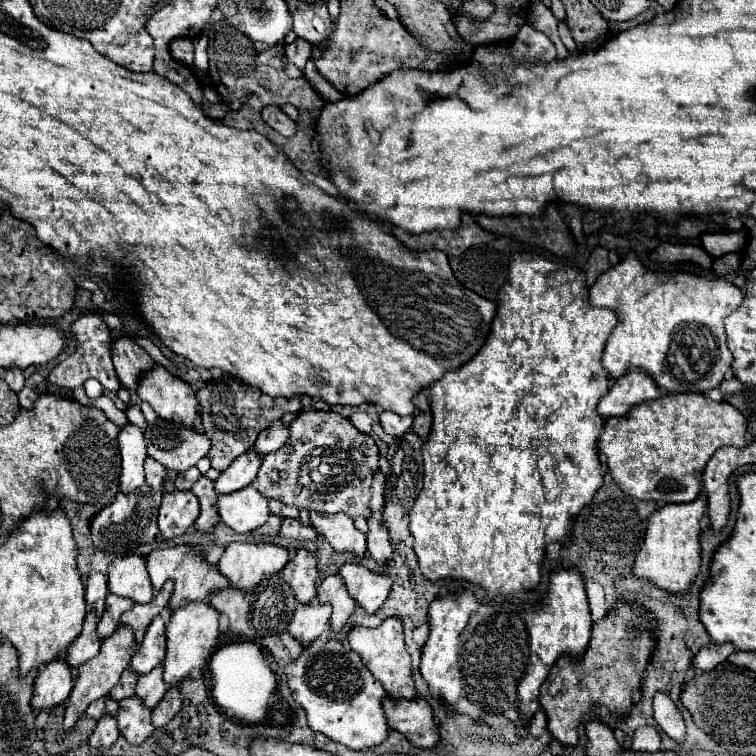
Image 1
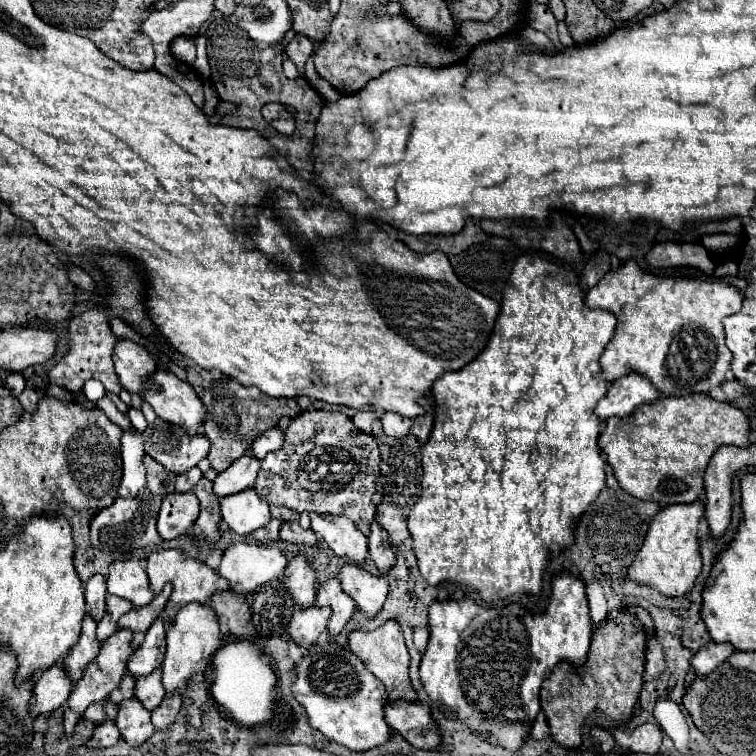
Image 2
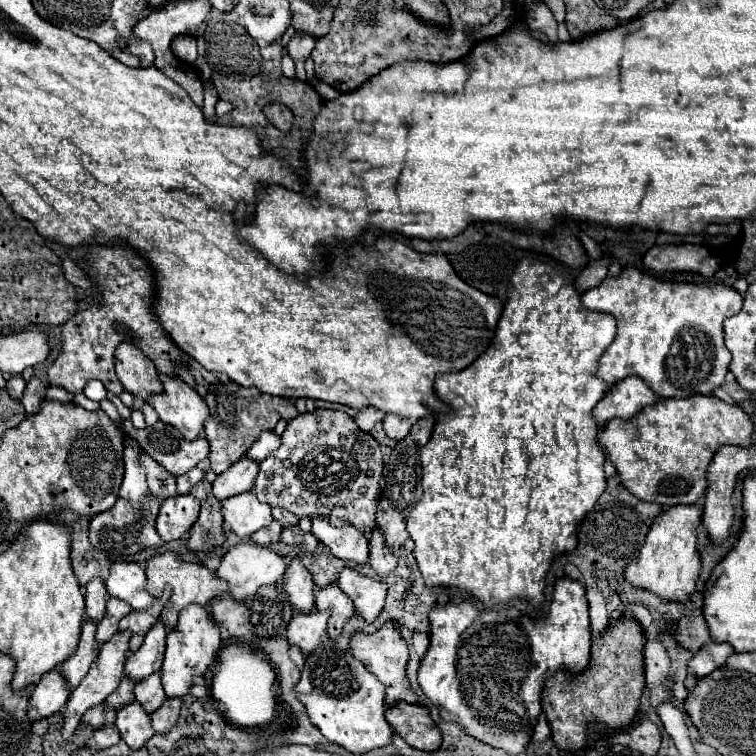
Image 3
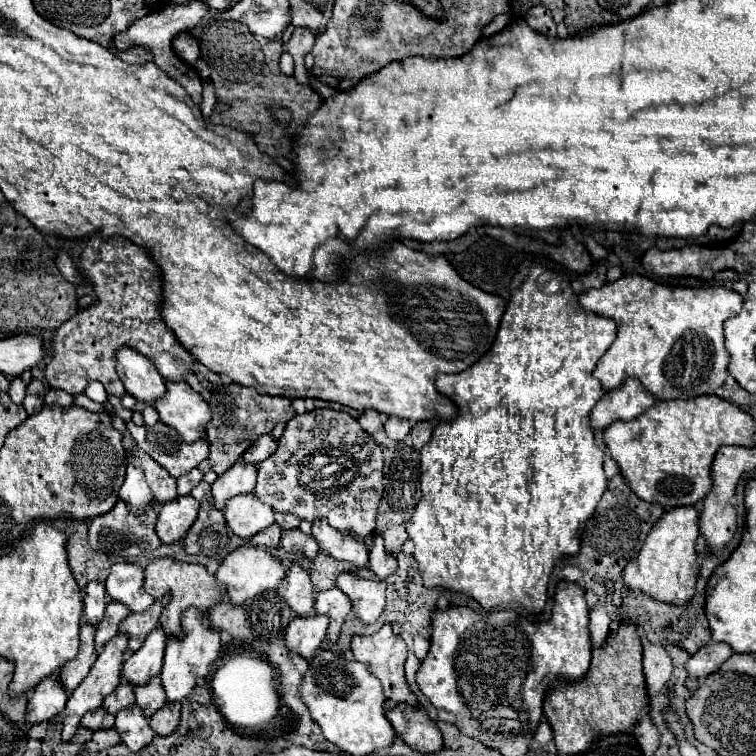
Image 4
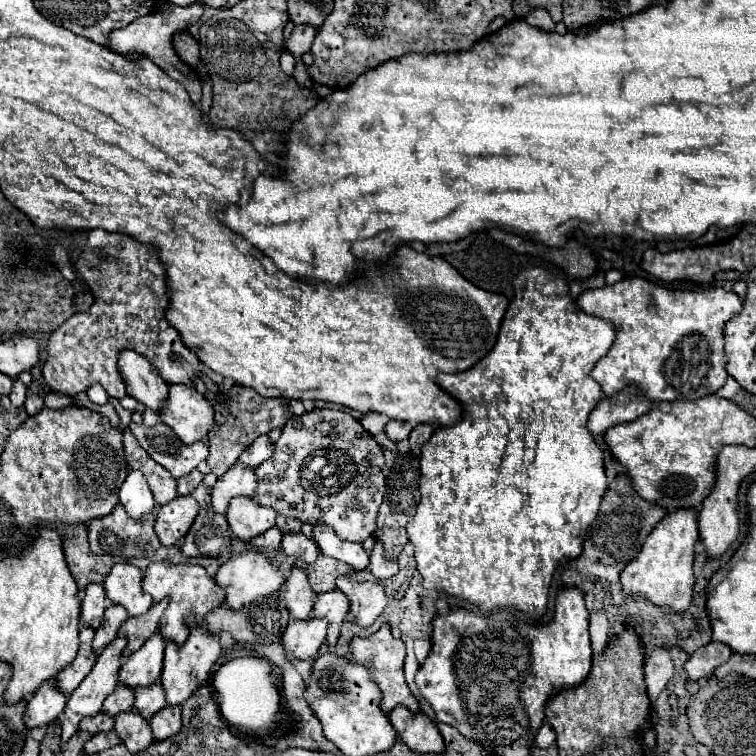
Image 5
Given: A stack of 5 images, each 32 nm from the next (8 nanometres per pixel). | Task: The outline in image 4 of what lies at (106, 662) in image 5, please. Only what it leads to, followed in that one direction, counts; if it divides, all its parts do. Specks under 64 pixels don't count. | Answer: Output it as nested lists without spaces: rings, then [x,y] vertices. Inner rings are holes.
[[[118,634],[118,636],[114,636],[104,648],[102,648],[102,654],[98,656],[98,660],[94,662],[94,666],[92,666],[92,670],[90,670],[90,674],[82,680],[82,684],[70,694],[70,698],[68,698],[68,702],[66,702],[66,708],[64,708],[64,728],[62,728],[62,740],[66,742],[66,740],[70,740],[72,736],[74,736],[74,732],[76,732],[76,728],[78,728],[78,724],[80,724],[80,718],[86,714],[86,712],[94,712],[94,710],[98,710],[100,706],[102,706],[102,702],[104,702],[104,698],[108,696],[108,694],[112,694],[114,690],[116,690],[116,686],[120,684],[120,672],[122,672],[122,662],[124,662],[124,650],[126,650],[126,646],[128,646],[128,636],[122,636],[122,634]]]

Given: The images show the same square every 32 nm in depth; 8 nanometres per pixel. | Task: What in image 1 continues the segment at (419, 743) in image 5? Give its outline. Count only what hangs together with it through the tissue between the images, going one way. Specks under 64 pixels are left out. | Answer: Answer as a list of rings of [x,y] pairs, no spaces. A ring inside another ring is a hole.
[[[390,700],[382,702],[388,726],[398,730],[408,742],[418,748],[434,748],[438,744],[438,726],[432,718],[432,708],[426,700]]]

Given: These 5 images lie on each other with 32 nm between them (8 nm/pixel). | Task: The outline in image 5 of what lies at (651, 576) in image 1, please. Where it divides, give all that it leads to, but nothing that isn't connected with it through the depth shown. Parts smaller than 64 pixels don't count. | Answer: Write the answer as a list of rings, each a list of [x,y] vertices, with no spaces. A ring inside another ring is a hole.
[[[676,510],[668,514],[646,538],[640,554],[632,560],[620,574],[622,592],[626,598],[644,598],[656,606],[670,608],[676,614],[684,612],[690,606],[694,590],[694,544],[698,540],[698,524],[694,510]]]

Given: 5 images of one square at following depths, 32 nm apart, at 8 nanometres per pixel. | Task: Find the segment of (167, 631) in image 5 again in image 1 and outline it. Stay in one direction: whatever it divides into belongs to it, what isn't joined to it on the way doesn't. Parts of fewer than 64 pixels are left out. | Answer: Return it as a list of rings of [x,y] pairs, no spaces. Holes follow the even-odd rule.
[[[186,546],[154,550],[146,558],[146,562],[148,562],[148,574],[150,574],[150,580],[152,580],[152,588],[156,592],[164,586],[166,580],[174,580],[174,592],[172,592],[172,598],[170,598],[170,604],[168,604],[170,614],[174,614],[176,608],[186,606],[188,602],[194,602],[194,600],[202,600],[204,602],[204,600],[208,600],[210,592],[230,586],[228,580],[218,572],[216,566],[210,566],[202,556],[192,554],[190,548],[186,548]]]

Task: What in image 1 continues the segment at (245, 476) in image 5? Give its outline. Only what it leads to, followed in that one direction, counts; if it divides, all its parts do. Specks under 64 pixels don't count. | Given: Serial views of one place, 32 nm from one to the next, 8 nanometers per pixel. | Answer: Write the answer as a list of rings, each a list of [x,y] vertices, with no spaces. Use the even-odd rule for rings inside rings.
[[[248,450],[244,456],[238,456],[220,476],[214,480],[214,490],[216,494],[230,494],[236,492],[238,488],[246,488],[256,480],[258,468],[260,468],[262,458],[254,454],[254,450]]]

